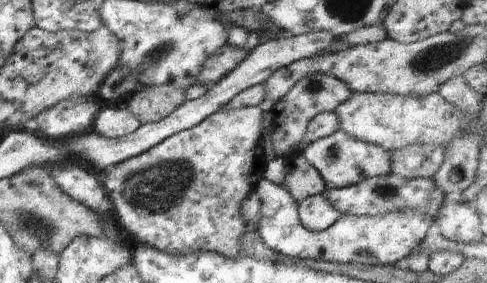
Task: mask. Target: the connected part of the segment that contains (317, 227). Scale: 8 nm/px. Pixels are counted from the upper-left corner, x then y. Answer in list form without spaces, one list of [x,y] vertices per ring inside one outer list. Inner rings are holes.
[[[324,194],[313,195],[298,203],[297,215],[304,227],[315,232],[328,229],[342,217]]]

